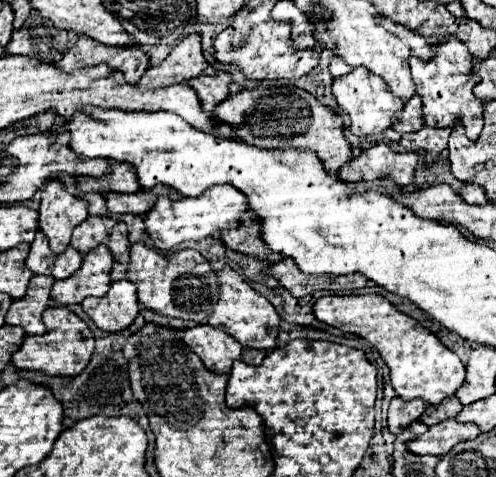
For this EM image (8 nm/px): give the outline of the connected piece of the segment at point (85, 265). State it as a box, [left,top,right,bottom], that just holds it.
[52,244,114,306]

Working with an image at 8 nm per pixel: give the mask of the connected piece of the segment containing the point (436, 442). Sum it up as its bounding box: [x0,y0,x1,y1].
[408,418,480,454]

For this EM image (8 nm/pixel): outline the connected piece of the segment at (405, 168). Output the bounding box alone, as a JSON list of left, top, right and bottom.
[338,144,418,186]

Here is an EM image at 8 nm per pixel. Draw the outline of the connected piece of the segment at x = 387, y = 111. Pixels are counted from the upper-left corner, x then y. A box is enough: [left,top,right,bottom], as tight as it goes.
[332,68,402,136]

